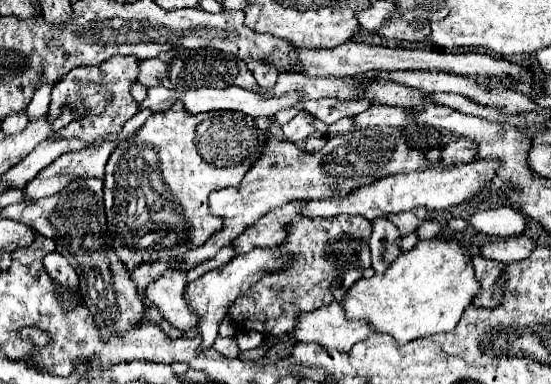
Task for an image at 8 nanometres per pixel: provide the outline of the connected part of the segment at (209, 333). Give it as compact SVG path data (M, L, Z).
M269 246L269 248L253 248L249 254L239 254L235 256L231 262L227 262L225 266L211 270L207 274L203 274L201 278L193 280L187 284L187 292L185 298L189 302L189 306L203 318L201 326L199 326L199 334L203 336L203 348L211 346L217 338L217 330L219 330L219 322L225 318L229 306L243 294L247 294L261 278L263 274L273 274L273 272L281 272L285 270L285 266L289 266L291 262L297 262L297 258L293 258L293 254L283 254L281 246Z

